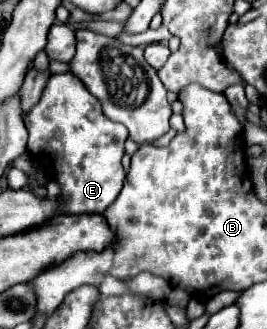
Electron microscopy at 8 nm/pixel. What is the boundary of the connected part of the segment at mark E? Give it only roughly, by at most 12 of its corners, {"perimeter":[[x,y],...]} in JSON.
{"perimeter":[[72,72],[52,74],[28,152],[66,214],[120,194],[128,130]]}

